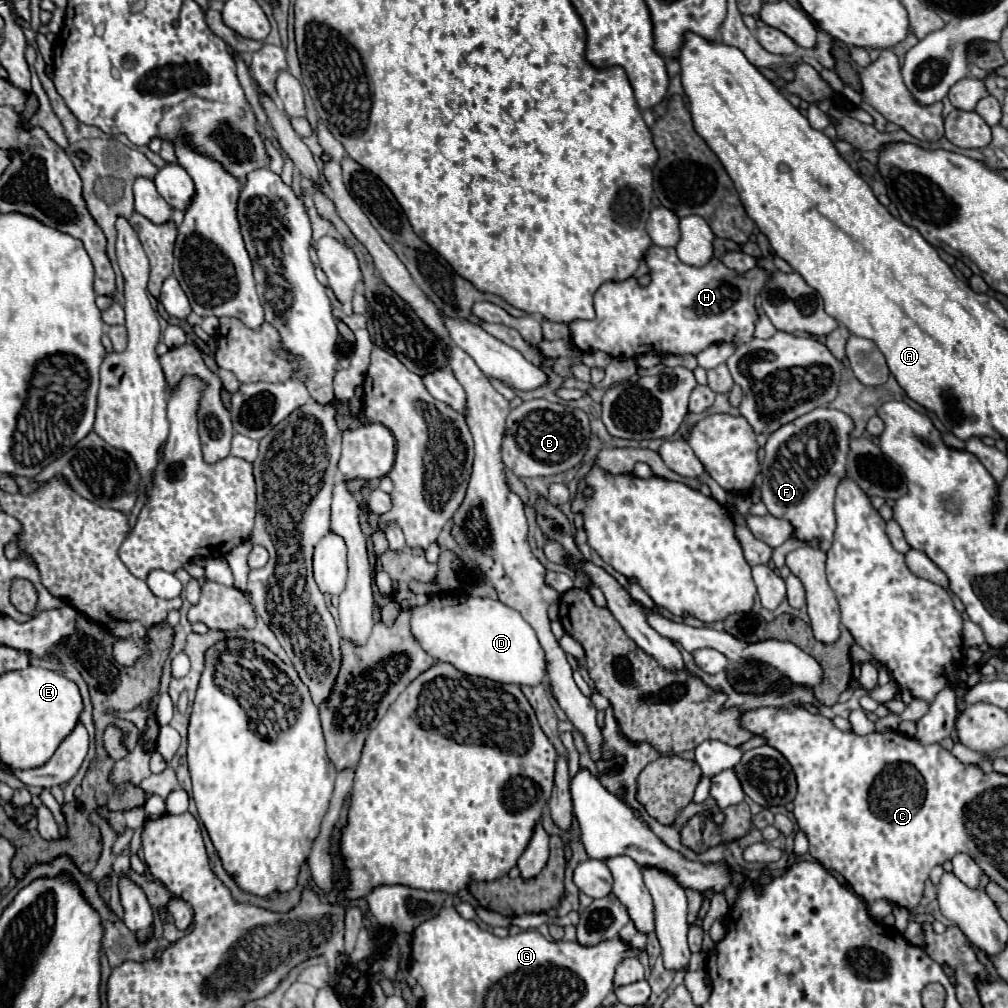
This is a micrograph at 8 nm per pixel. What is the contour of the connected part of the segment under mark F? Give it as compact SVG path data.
M815 408L775 430L765 444L761 500L769 514L785 518L795 526L801 540L819 538L821 550L829 550L835 532L833 500L841 480L847 478L847 454L853 420L833 408Z

